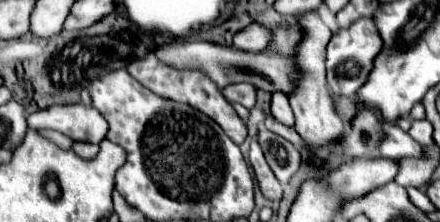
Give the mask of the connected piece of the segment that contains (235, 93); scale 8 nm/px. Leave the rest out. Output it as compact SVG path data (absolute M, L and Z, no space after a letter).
M234 83L234 85L226 87L226 91L222 91L222 95L228 101L244 105L246 109L252 109L256 105L256 89L250 87L248 83Z

